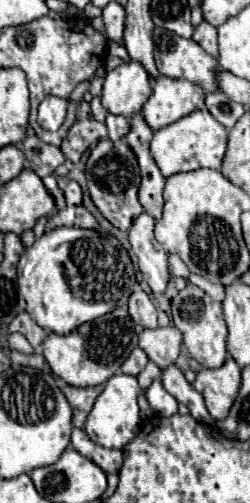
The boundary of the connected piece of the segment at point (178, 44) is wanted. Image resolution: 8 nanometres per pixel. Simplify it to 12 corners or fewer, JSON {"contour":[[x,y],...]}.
{"contour":[[153,30],[159,74],[217,90],[219,66],[195,40]]}

